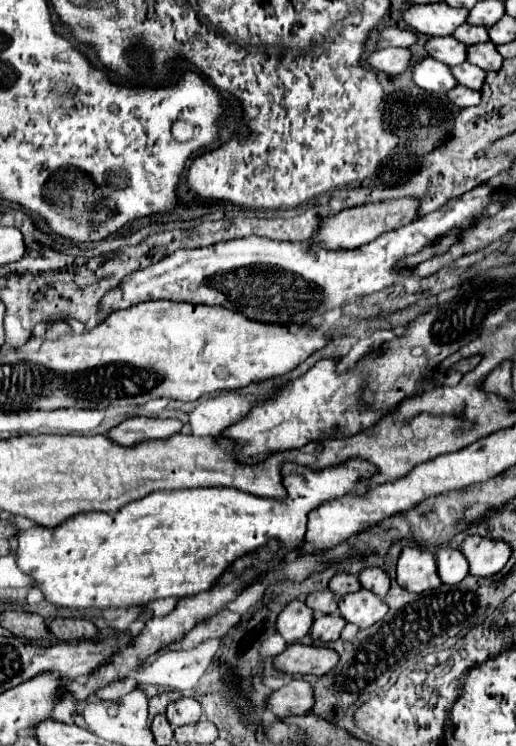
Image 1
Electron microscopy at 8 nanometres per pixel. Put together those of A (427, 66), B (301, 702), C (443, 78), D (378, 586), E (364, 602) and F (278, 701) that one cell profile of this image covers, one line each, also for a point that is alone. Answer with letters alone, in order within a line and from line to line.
A C
B F
D
E

